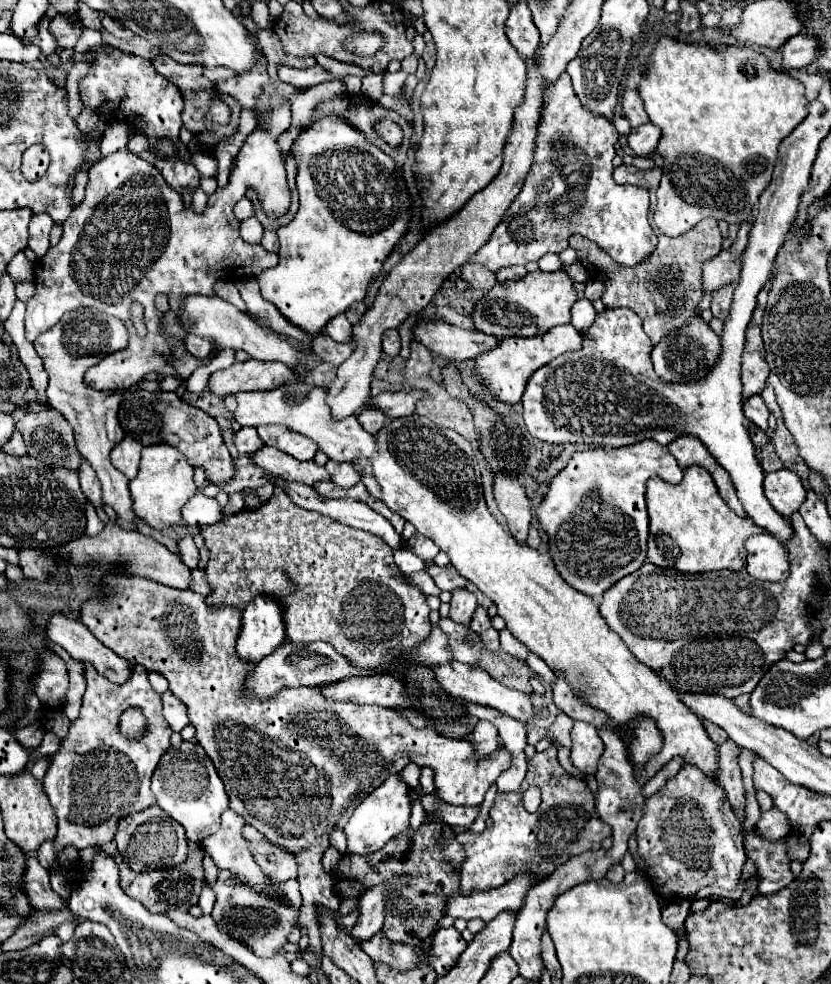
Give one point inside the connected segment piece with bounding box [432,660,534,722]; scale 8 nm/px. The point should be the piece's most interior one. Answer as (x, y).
(458, 679)

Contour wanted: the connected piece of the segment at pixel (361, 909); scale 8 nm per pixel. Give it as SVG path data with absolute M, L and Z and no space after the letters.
M372 888L358 902L356 908L360 916L358 916L358 922L350 930L350 936L354 938L356 944L362 940L370 940L376 932L380 932L384 916L386 916L384 908L386 908L388 894L390 894L390 888Z

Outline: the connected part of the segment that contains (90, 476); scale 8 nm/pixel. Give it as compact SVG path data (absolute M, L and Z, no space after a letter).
M86 458L80 460L80 484L82 484L82 490L86 494L86 498L96 506L100 508L102 506L102 490L100 490L100 480L94 472L94 468L90 464L86 464Z

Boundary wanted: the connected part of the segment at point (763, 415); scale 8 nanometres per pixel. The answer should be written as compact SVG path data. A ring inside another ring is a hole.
M754 395L746 399L743 403L743 412L746 418L762 430L768 428L770 412L760 395Z

